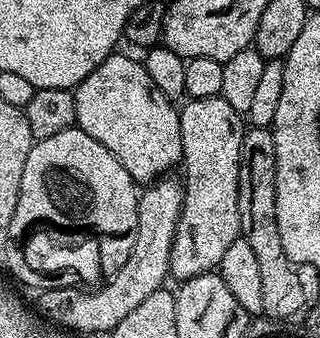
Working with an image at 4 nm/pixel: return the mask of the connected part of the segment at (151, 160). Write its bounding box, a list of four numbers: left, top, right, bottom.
[73,51,181,183]

